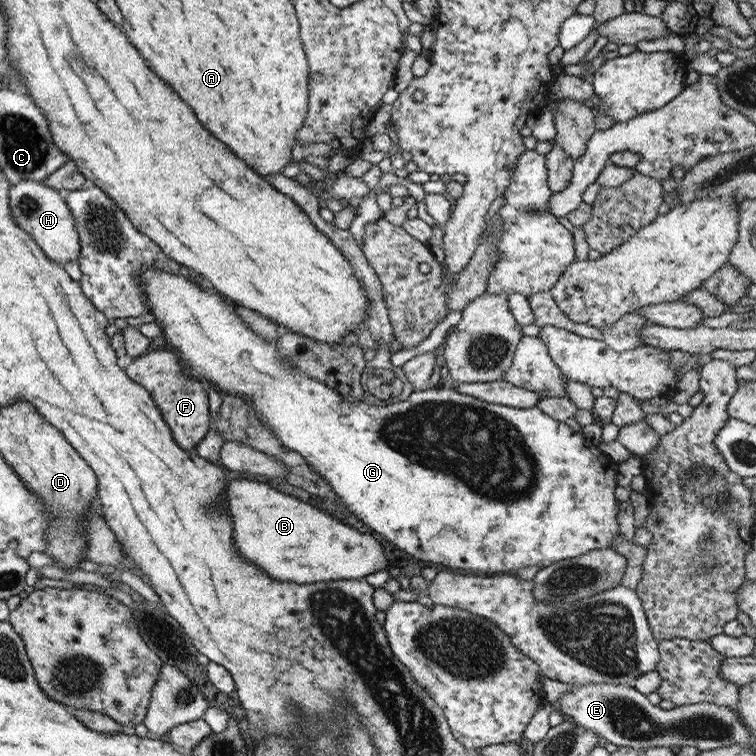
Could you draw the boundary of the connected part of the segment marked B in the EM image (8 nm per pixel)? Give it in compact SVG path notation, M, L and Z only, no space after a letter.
M234 480L224 488L225 496L219 501L219 508L227 508L232 519L232 541L236 542L238 552L258 564L276 580L290 582L320 582L328 580L364 580L379 571L386 570L388 558L380 541L370 534L360 532L348 524L342 524L340 519L326 514L326 508L315 508L294 496L283 494L270 487L270 484L259 481Z

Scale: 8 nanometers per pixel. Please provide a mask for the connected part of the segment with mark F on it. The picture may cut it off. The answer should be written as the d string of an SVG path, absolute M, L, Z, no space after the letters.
M169 349L150 351L136 357L124 372L152 395L164 421L170 427L172 437L184 451L194 451L211 429L211 415L208 409L208 392L205 383L190 377L180 363L180 357Z

